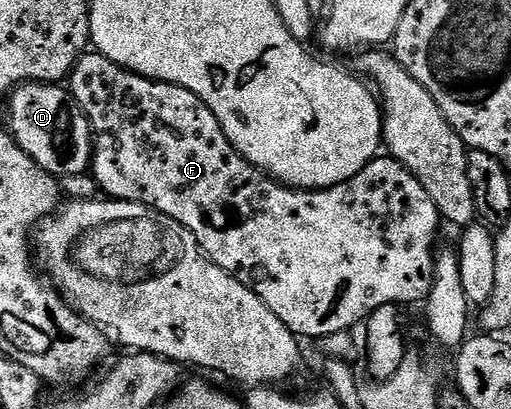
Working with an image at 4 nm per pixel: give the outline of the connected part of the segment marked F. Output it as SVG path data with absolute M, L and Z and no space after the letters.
M86 53L69 74L67 90L89 118L89 125L93 129L91 176L109 194L106 196L113 201L145 203L151 209L179 221L179 225L183 225L197 238L197 244L210 261L229 275L234 275L243 285L247 285L247 289L251 289L251 293L255 293L255 297L259 297L259 301L263 301L263 305L267 305L267 309L271 309L271 313L275 313L275 317L279 317L279 321L283 321L283 325L287 325L287 329L291 329L302 340L324 341L328 335L353 329L356 323L364 324L369 315L375 313L380 306L402 305L401 303L421 305L431 293L437 264L433 246L437 243L437 230L443 227L443 220L437 212L437 206L427 197L427 189L423 189L417 178L396 159L378 157L369 162L358 175L339 185L322 191L299 191L296 187L287 187L284 183L277 182L255 165L248 163L231 145L231 141L227 141L219 121L211 113L211 109L207 109L204 101L179 85L144 79L142 75L113 63L106 55Z

